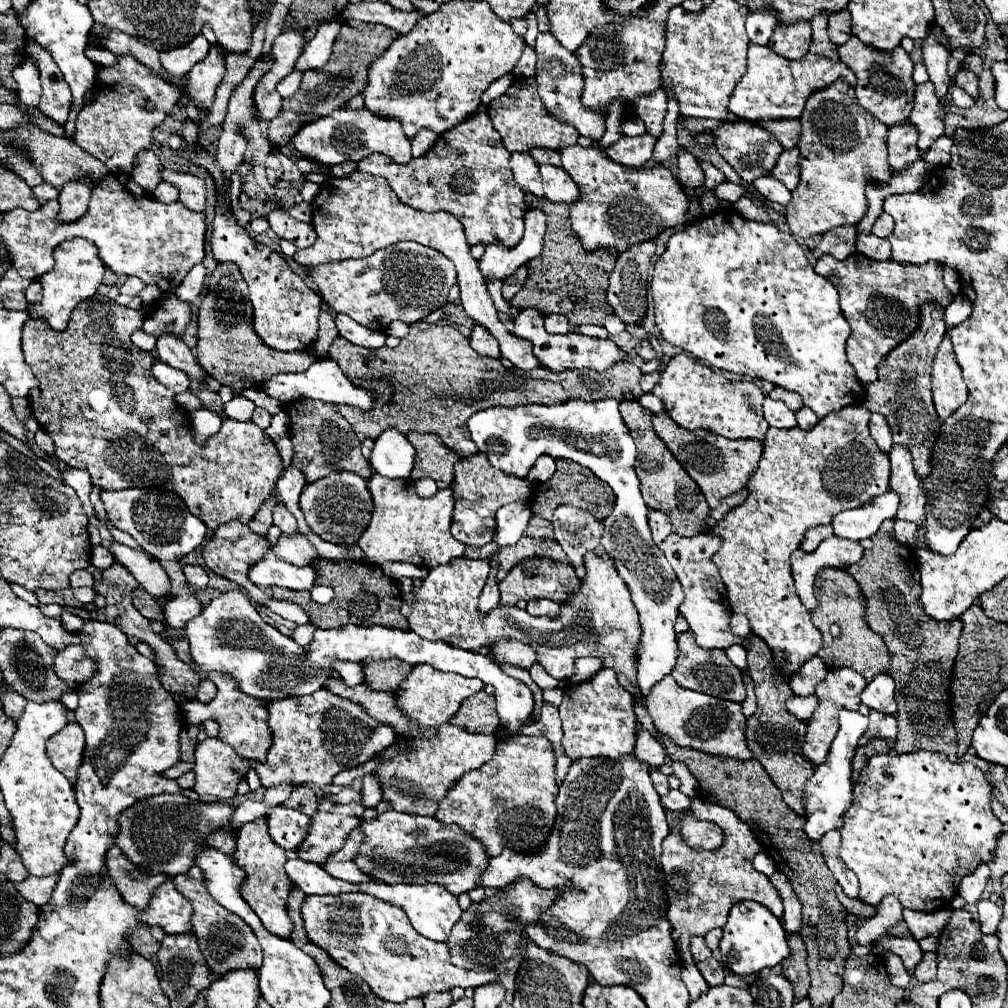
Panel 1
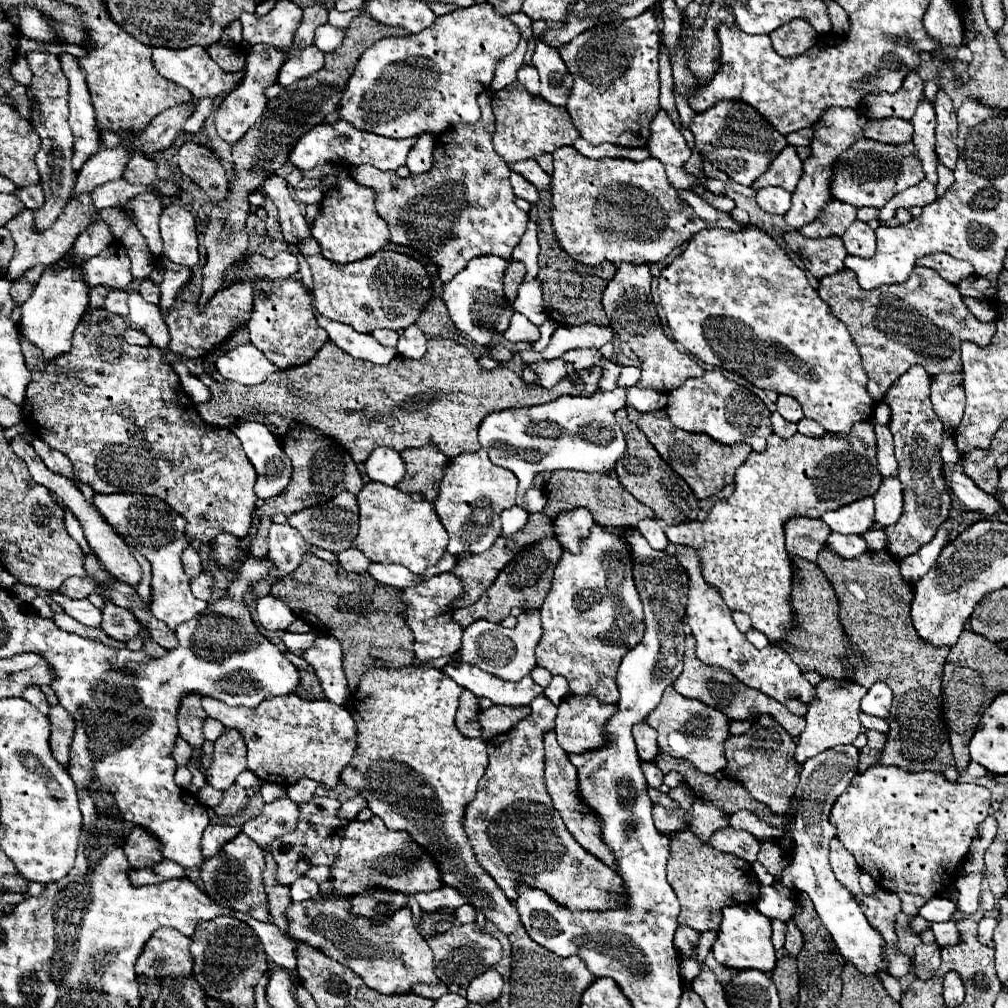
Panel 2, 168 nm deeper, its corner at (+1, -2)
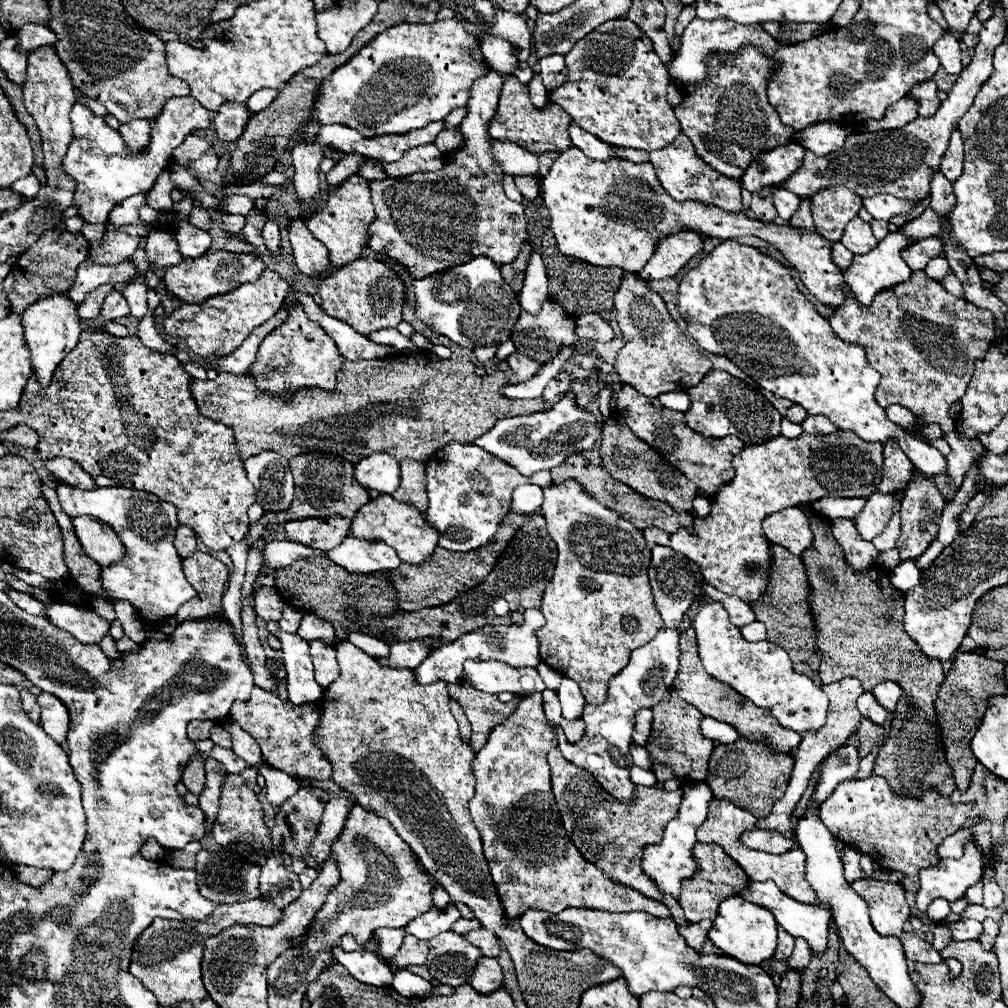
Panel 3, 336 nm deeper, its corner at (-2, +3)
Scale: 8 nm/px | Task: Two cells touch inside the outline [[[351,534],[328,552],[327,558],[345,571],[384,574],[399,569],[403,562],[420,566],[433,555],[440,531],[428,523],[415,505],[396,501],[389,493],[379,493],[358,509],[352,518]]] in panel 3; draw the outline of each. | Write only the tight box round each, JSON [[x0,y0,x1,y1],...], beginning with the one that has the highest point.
[[350,493,440,566],[327,534,403,574]]

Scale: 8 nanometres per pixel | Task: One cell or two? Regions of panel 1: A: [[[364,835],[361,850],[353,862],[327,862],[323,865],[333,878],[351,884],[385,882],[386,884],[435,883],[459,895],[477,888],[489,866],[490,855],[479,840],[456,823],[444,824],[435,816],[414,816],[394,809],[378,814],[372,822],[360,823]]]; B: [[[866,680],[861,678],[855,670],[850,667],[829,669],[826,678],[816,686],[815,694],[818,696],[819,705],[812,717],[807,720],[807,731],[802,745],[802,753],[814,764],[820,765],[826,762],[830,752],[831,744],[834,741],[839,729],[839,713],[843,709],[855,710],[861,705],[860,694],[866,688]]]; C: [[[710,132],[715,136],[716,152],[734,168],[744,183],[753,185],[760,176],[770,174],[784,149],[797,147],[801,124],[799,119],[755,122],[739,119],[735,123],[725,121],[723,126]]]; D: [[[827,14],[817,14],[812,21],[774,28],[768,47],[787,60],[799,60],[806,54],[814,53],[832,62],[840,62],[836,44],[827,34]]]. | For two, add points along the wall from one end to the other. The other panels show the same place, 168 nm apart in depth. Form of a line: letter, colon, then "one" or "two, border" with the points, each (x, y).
A: two, border (353, 860), (359, 869), (369, 873), (375, 880)
B: one
C: two, border (753, 122), (767, 129), (784, 148)
D: two, border (810, 21), (811, 41), (808, 49), (809, 52)

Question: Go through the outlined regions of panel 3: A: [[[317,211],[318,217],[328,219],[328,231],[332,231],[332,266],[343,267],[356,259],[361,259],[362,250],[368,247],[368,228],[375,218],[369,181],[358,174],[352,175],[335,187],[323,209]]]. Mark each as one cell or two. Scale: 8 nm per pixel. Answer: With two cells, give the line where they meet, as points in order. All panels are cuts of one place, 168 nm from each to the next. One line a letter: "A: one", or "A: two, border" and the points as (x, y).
A: one

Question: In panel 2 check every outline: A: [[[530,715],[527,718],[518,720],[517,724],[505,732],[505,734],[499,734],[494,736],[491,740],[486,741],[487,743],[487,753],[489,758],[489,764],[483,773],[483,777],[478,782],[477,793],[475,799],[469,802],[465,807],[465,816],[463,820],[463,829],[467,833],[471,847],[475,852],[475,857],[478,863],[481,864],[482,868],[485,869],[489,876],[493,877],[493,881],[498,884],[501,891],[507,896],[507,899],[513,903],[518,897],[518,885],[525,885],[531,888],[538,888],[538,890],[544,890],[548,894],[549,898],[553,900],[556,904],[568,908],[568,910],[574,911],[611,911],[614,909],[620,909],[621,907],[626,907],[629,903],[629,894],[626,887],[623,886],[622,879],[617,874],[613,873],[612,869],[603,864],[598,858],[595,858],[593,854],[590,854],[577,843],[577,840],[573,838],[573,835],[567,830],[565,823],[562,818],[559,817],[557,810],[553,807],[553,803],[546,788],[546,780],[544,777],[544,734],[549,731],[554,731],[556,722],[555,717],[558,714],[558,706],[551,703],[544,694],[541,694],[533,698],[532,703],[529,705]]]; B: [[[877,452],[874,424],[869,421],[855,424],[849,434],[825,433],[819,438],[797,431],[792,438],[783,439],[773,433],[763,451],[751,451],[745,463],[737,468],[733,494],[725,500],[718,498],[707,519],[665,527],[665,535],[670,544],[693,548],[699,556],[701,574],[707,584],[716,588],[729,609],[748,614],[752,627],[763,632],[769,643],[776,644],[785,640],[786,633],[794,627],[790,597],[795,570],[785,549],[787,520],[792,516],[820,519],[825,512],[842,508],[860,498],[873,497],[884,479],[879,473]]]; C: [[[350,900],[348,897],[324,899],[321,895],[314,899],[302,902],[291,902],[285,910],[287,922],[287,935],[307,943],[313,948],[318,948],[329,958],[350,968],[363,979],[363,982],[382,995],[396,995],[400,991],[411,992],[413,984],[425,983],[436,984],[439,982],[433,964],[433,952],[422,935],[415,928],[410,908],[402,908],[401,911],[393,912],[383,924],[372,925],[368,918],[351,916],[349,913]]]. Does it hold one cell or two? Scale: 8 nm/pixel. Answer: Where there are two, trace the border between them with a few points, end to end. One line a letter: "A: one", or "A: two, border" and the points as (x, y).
A: one
B: one
C: one

